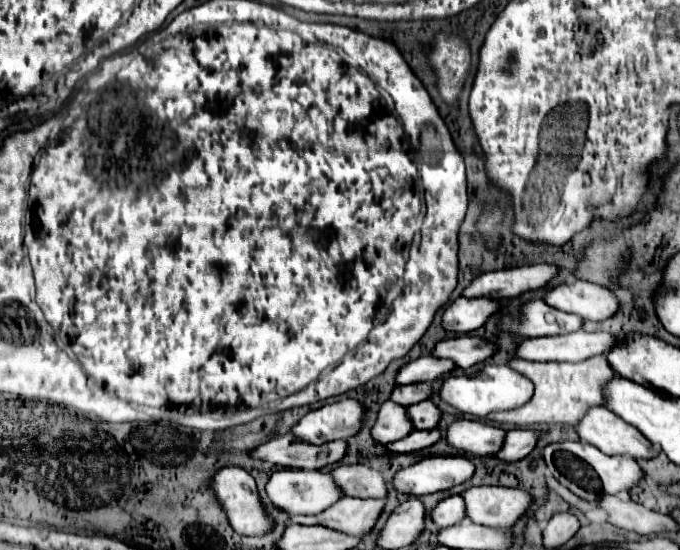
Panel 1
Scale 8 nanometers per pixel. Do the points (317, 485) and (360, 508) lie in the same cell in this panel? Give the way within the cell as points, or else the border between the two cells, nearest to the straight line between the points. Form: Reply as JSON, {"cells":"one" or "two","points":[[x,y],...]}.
{"cells":"two","points":[[291,516],[318,515],[321,511],[337,503],[344,496]]}

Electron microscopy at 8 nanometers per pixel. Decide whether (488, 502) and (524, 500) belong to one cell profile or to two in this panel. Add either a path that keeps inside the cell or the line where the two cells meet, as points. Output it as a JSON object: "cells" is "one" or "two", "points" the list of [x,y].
{"cells":"one","points":[[506,498]]}

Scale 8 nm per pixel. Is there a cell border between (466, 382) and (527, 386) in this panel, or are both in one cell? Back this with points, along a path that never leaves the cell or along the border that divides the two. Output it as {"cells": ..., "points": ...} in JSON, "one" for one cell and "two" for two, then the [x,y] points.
{"cells":"one","points":[[496,387]]}

